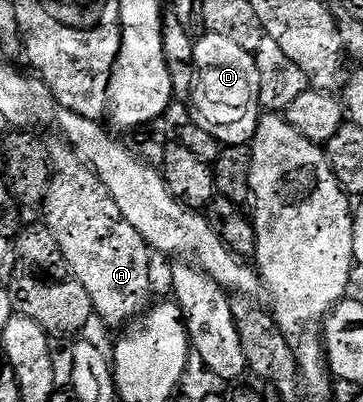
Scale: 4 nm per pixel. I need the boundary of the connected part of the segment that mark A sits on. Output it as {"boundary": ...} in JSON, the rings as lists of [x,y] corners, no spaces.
{"boundary":[[[53,145],[50,150],[50,181],[42,203],[43,225],[51,230],[54,240],[58,240],[58,248],[62,252],[64,262],[72,269],[69,270],[71,277],[77,278],[82,288],[86,288],[92,301],[93,315],[97,319],[101,318],[108,326],[127,327],[145,313],[153,301],[153,255],[143,236],[124,219],[118,204],[108,195],[108,189],[102,185],[92,167],[85,164],[71,146],[59,145]]]}

